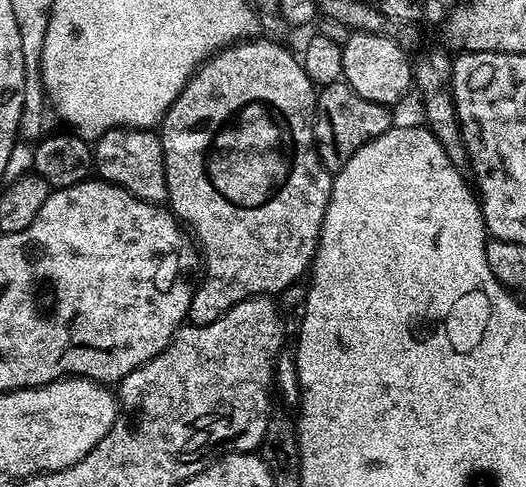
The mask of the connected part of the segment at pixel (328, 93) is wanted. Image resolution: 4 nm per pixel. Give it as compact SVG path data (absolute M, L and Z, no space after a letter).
M345 82L327 84L317 93L316 112L319 117L322 115L322 120L313 121L314 134L321 155L322 152L326 155L325 163L334 170L341 168L353 152L360 150L360 146L372 142L392 127L391 109L387 105L360 98Z

